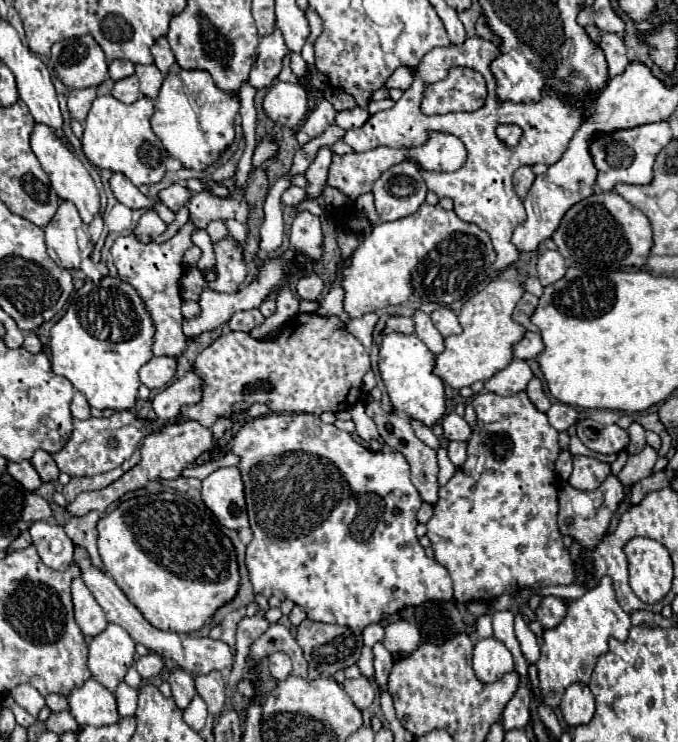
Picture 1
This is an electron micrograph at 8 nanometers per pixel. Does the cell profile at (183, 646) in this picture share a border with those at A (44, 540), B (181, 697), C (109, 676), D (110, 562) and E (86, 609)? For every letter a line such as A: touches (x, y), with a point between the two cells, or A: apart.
A: touches (73, 554)
B: touches (187, 671)
C: touches (124, 629)
D: touches (140, 611)
E: touches (94, 599)

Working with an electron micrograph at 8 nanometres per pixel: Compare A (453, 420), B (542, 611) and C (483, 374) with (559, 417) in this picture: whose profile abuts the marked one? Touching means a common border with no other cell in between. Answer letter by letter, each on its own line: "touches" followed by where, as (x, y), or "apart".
A: apart
B: apart
C: apart

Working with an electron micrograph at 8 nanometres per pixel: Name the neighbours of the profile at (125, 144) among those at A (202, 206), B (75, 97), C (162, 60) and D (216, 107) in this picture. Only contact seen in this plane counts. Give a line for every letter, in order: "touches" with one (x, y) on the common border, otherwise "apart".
A: apart
B: touches (90, 109)
C: apart
D: touches (155, 133)

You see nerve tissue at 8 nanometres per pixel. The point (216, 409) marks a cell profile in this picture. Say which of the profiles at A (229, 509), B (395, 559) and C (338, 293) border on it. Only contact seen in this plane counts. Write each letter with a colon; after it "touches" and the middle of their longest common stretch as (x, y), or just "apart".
A: apart
B: touches (295, 412)
C: touches (331, 315)

